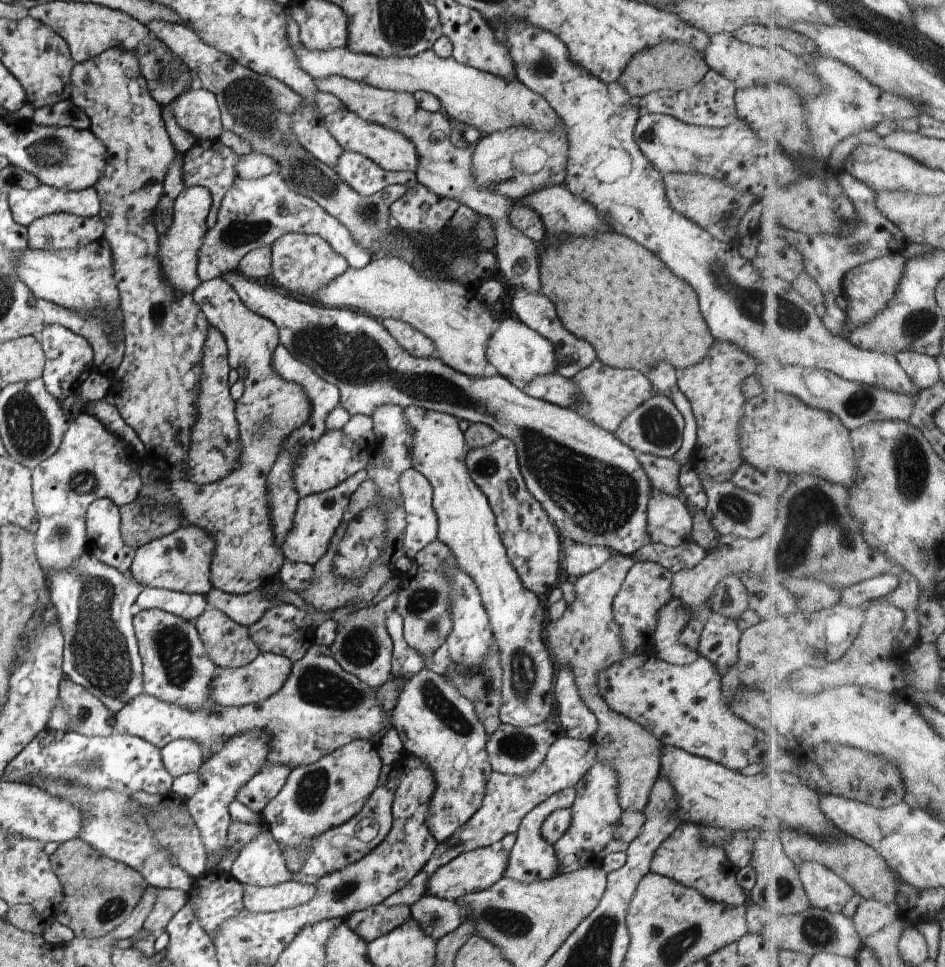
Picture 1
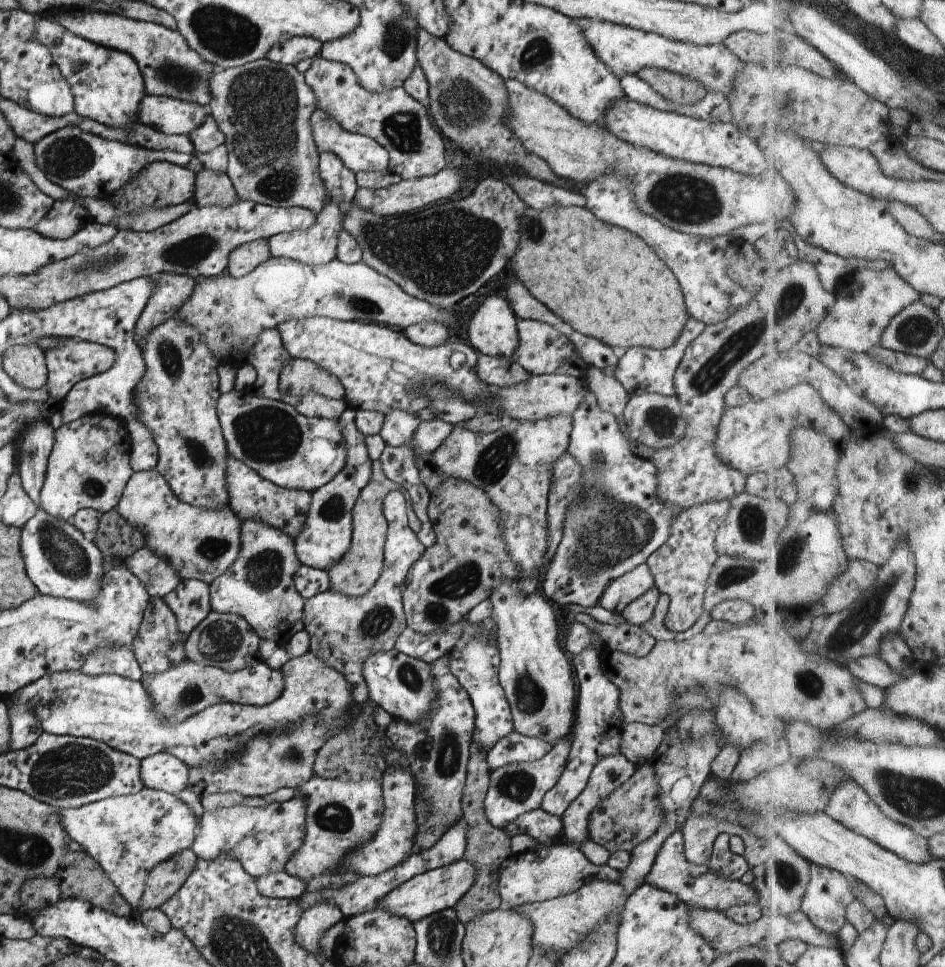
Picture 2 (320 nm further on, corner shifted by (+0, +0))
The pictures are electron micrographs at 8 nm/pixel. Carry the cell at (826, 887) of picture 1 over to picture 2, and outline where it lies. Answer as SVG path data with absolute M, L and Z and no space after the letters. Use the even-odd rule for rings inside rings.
M814 863L802 911L824 933L837 936L848 923L846 912L856 899L852 875Z

